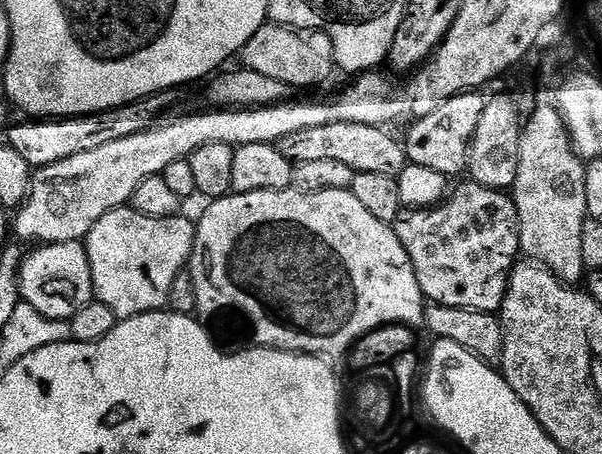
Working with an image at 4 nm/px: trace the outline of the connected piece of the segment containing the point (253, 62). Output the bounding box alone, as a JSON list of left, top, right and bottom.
[243,24,335,88]

